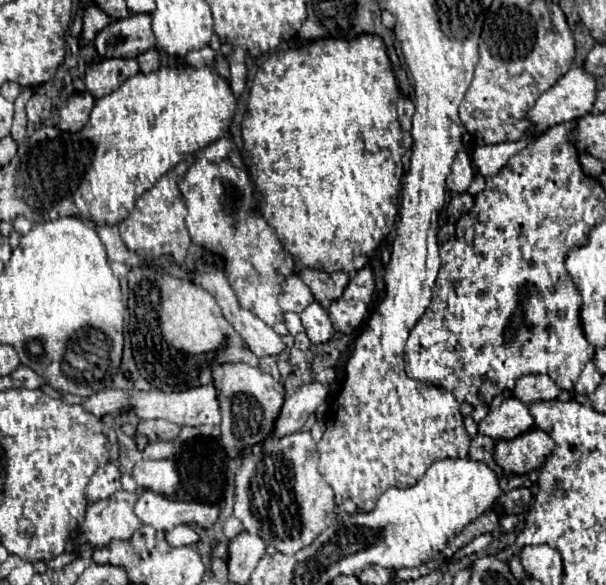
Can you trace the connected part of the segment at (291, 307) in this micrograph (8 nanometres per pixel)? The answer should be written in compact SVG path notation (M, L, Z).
M290 275L288 279L284 279L284 283L280 283L282 291L280 291L280 309L286 311L302 311L310 305L310 301L314 299L310 293L310 287L298 277L298 275Z

